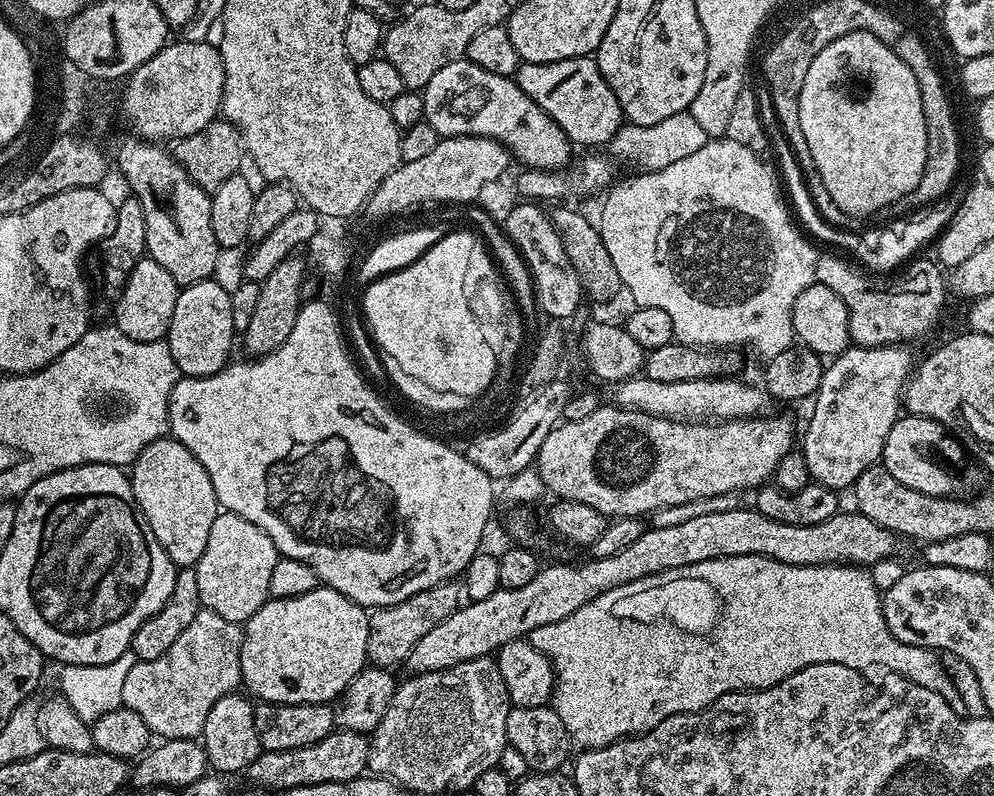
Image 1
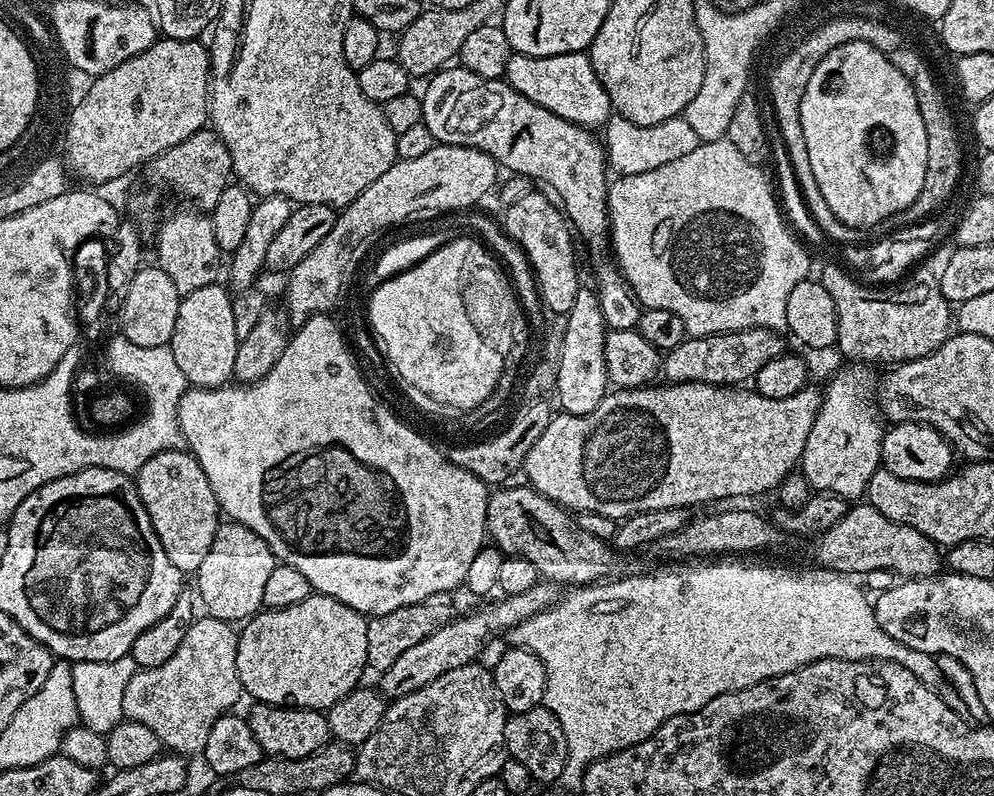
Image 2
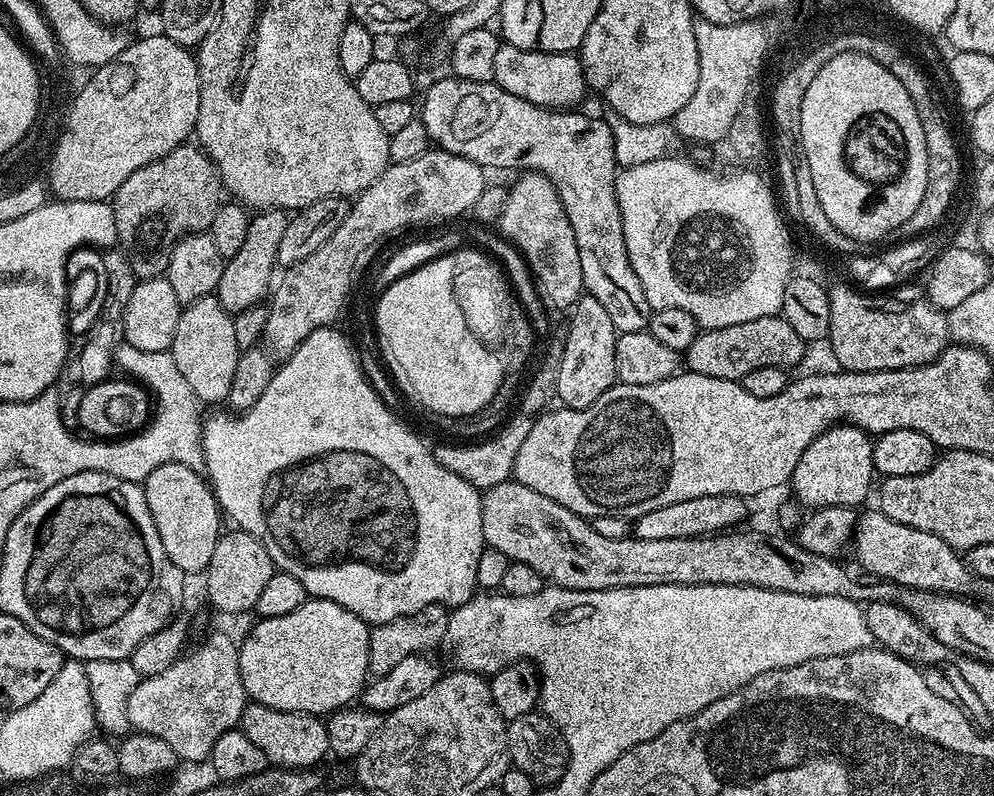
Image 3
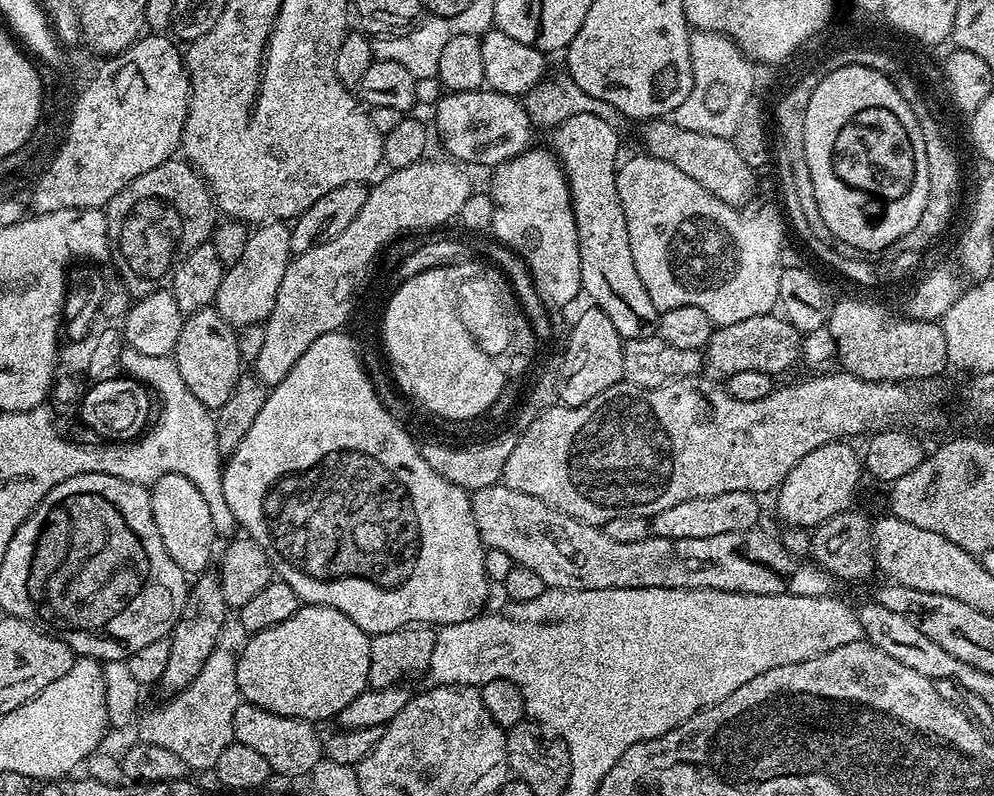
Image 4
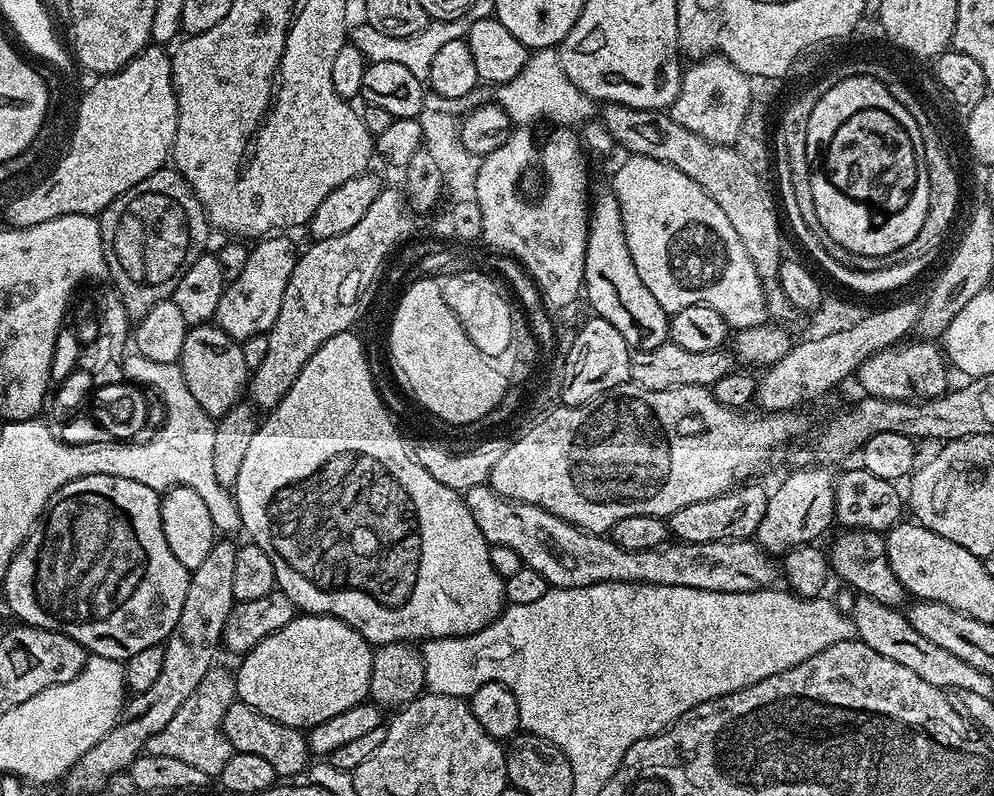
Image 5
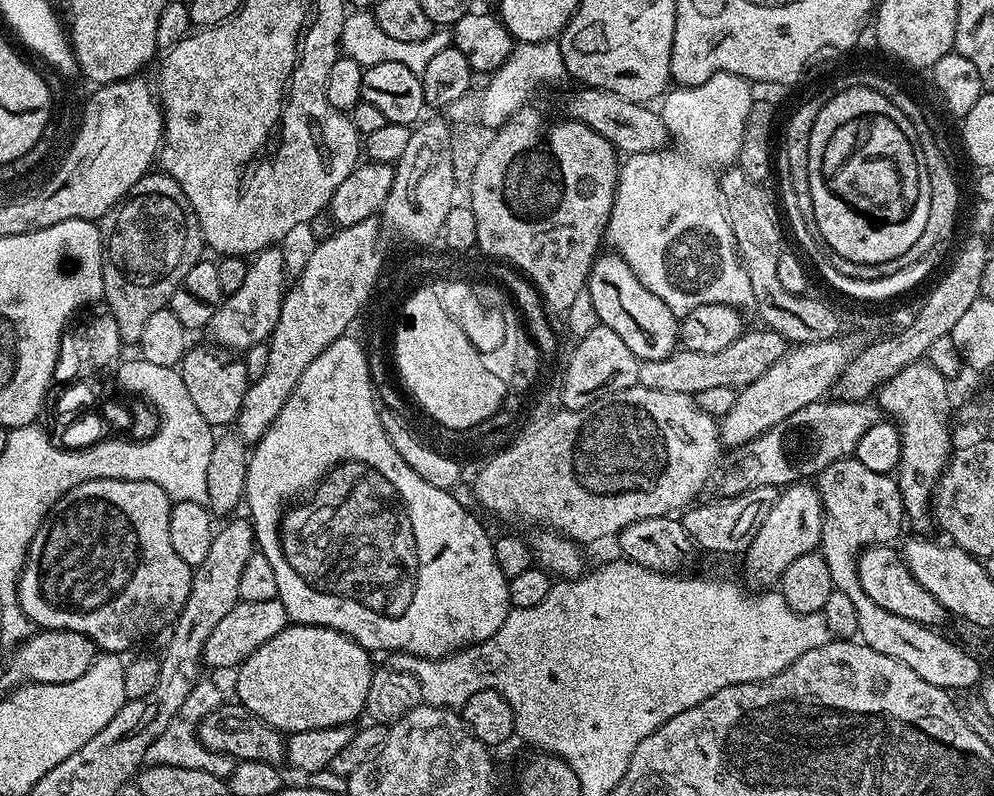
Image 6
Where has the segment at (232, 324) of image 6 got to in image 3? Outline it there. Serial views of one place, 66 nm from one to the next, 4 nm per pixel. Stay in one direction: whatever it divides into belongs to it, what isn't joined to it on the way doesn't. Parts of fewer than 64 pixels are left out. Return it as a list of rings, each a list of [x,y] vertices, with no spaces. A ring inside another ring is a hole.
[[[278,208],[260,210],[251,217],[250,230],[246,230],[242,250],[238,250],[238,254],[227,257],[222,278],[214,293],[227,312],[235,314],[246,310],[250,306],[261,303],[269,295],[278,272],[276,263],[278,245],[282,243],[282,230],[286,230],[289,219],[289,213]]]

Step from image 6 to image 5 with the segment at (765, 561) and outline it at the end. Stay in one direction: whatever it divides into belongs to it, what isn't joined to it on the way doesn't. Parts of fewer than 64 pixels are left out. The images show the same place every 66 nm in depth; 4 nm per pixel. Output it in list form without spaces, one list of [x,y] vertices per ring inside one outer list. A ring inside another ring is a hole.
[[[824,466],[811,467],[812,468],[800,468],[797,470],[797,472],[790,473],[789,476],[786,477],[785,480],[782,481],[776,489],[774,487],[771,489],[768,501],[766,502],[766,514],[762,514],[762,522],[758,526],[758,530],[756,531],[754,537],[755,542],[759,544],[765,552],[769,554],[775,554],[775,552],[777,552],[777,554],[783,554],[785,552],[788,552],[792,548],[797,548],[797,546],[800,544],[811,544],[813,542],[819,541],[819,536],[822,535],[828,527],[833,527],[834,517],[836,514],[836,482],[833,473],[828,473],[829,469]]]

